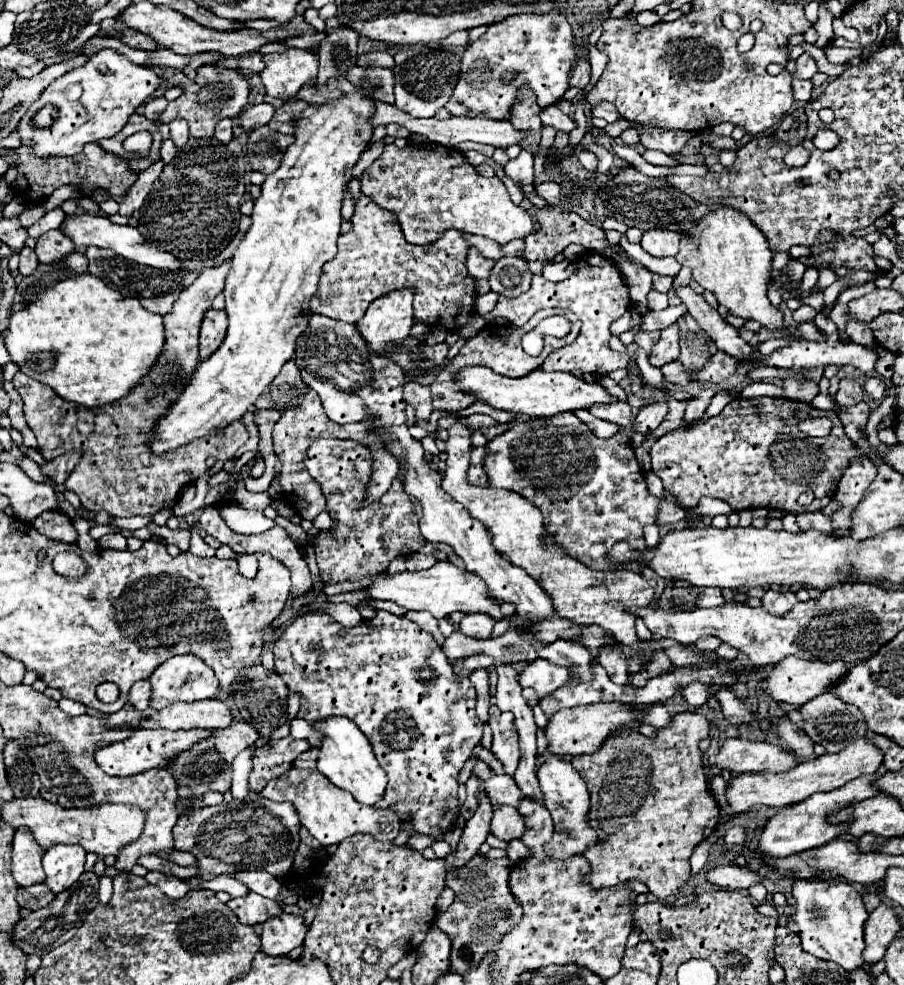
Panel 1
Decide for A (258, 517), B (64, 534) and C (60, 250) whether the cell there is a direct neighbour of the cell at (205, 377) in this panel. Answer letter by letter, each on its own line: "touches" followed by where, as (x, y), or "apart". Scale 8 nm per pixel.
A: apart
B: apart
C: apart

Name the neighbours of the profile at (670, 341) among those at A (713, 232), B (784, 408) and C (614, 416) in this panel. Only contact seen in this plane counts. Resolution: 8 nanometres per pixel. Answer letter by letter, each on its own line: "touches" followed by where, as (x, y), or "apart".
A: apart
B: apart
C: apart

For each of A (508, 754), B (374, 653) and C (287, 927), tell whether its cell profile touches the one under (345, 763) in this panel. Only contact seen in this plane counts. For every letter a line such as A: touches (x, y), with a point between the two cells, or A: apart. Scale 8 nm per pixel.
A: apart
B: touches (370, 744)
C: apart

